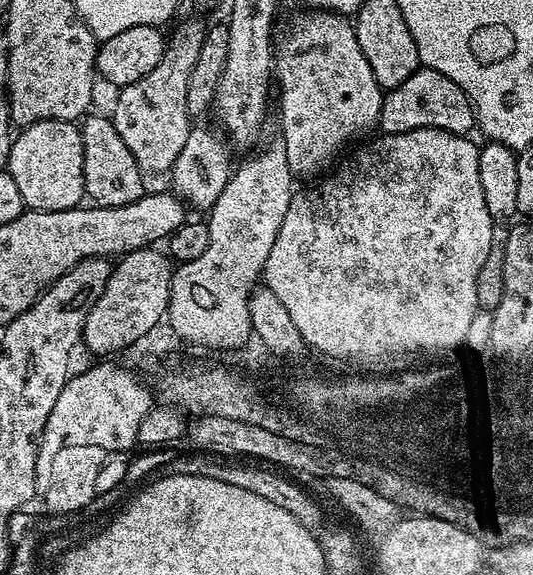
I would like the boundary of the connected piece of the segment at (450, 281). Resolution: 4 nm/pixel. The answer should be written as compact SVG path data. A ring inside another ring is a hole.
M440 129L383 133L376 141L361 146L352 157L344 156L334 166L333 172L327 175L332 177L324 176L308 184L311 185L308 189L303 189L300 193L298 190L292 196L289 211L285 211L285 220L281 223L281 231L277 231L277 239L273 239L273 251L269 251L262 280L266 288L271 289L277 299L281 299L285 311L289 311L297 331L301 331L304 346L311 348L312 345L317 352L324 353L327 357L336 357L339 361L356 361L357 364L364 365L367 368L364 370L367 371L391 371L396 368L394 365L398 361L403 361L414 353L424 353L431 357L434 353L447 353L464 344L469 323L473 323L475 314L481 309L477 299L477 275L489 256L496 228L489 215L489 207L485 207L485 195L481 192L480 146L474 145L471 139L467 135Z

